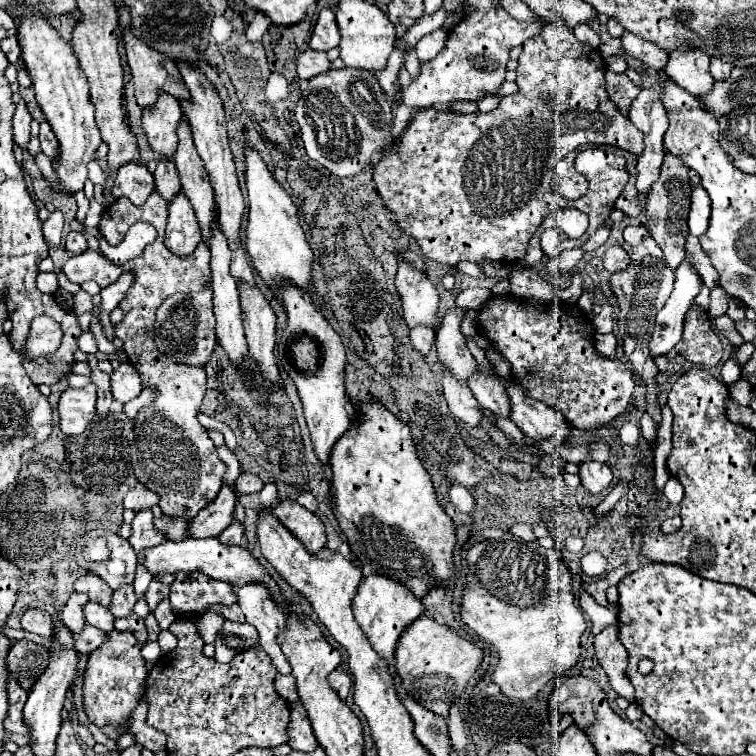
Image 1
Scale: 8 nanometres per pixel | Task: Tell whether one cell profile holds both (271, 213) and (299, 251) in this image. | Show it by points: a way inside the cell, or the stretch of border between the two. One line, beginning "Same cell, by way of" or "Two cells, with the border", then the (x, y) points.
Same cell, by way of (287, 231)

